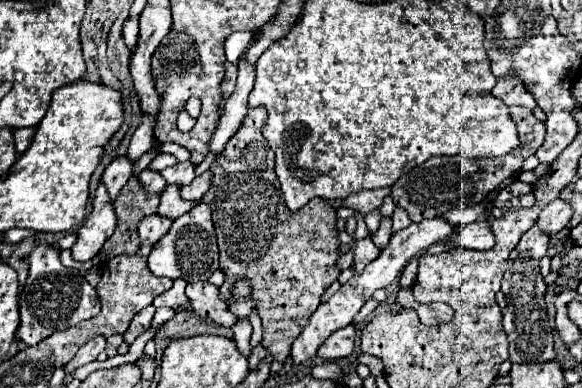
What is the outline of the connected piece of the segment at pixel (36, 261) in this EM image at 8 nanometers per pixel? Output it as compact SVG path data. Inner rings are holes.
M44 244L36 246L28 260L30 260L30 272L18 302L20 326L16 336L22 344L36 346L54 332L76 326L82 320L90 320L100 312L100 300L96 296L96 290L80 276L78 270L62 266L56 248Z

